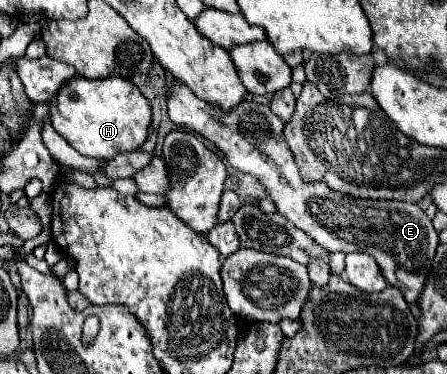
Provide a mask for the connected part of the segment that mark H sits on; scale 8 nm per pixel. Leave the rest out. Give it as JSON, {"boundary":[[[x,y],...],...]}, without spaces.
{"boundary":[[[76,77],[66,83],[58,95],[56,105],[50,107],[52,127],[82,155],[96,159],[110,159],[130,149],[142,149],[152,121],[150,101],[138,87],[124,77],[84,79]]]}

